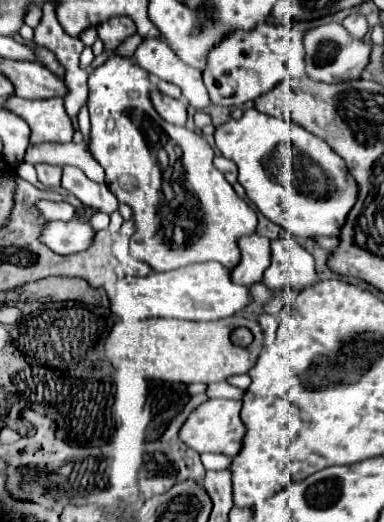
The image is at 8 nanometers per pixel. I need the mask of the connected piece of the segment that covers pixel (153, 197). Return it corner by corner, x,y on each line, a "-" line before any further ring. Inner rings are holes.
129,16
109,18
97,27
97,33
103,42
104,51
109,52
109,58
89,74
89,150
105,168
105,182
109,190
119,202
125,202
133,208
137,232
131,238
131,256
147,262
155,272
169,272
185,264
209,260
221,262
229,270
235,268
237,260
241,260
237,238
255,232
257,214
243,198
235,194
225,176
213,166
213,148
209,142
185,126
165,122
155,112
149,98
151,84
147,72
133,64
131,58
115,54
117,46
135,34
133,20

